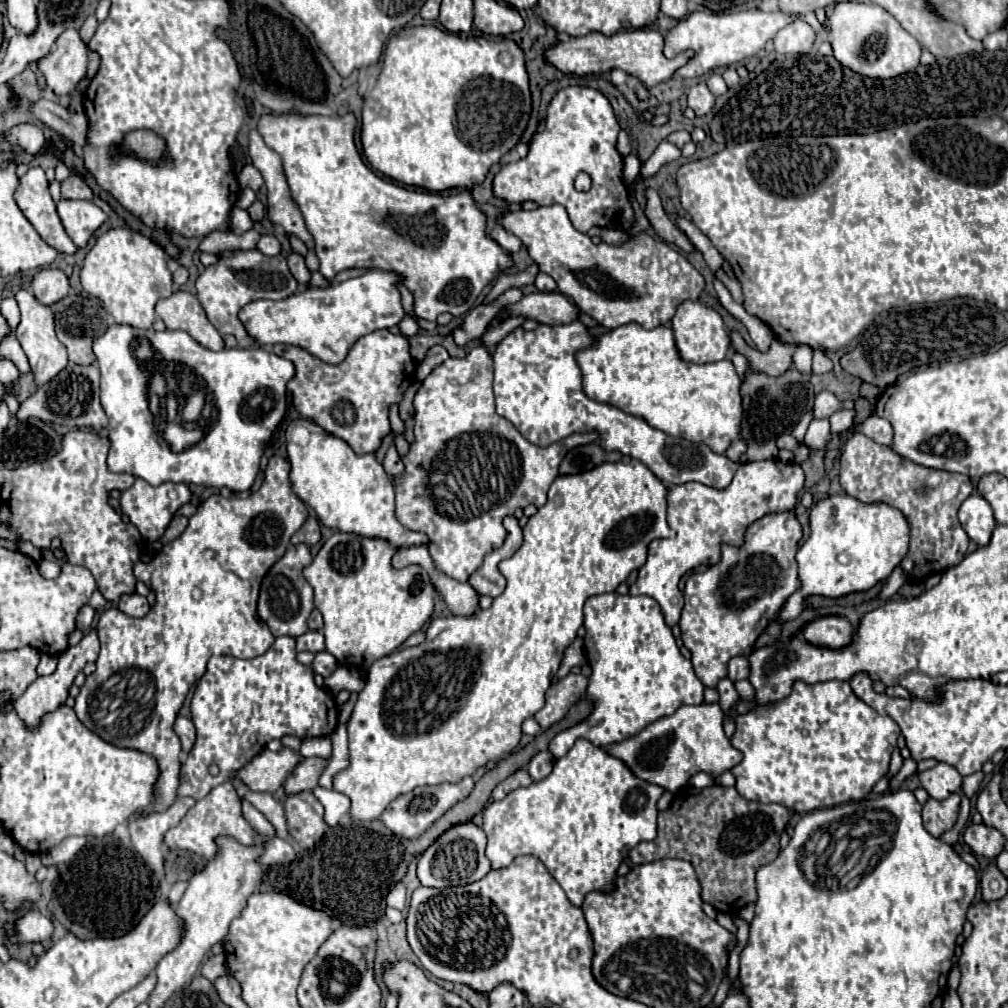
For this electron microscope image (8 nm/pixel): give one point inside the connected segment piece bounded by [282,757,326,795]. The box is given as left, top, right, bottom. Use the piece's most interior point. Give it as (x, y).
(305, 777)

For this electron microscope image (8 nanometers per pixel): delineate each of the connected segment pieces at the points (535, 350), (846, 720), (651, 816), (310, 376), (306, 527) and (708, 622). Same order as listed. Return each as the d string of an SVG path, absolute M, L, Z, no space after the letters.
M580 321L566 325L540 325L534 331L518 327L502 339L494 351L496 411L508 419L524 439L538 447L548 447L572 433L598 431L600 445L606 451L620 451L622 455L640 459L668 485L696 481L706 487L726 489L740 463L714 453L704 443L686 443L682 437L672 437L650 427L642 417L628 415L614 405L598 403L584 395L582 373L574 353L590 343L592 335Z
M794 681L792 693L786 701L756 705L748 713L736 715L736 731L730 737L730 743L744 755L744 759L730 769L736 777L734 787L748 801L780 803L796 813L858 801L866 797L876 781L888 773L890 755L896 747L898 735L898 725L860 701L848 683L826 681L810 685Z
M576 741L562 759L556 759L548 777L542 781L532 781L528 787L518 787L502 801L486 805L486 857L490 859L492 869L504 869L520 855L538 857L546 865L548 873L560 883L568 901L574 907L582 907L588 893L610 893L614 889L616 871L634 845L640 841L652 841L656 837L656 801L662 793L664 789L658 789L658 785L646 785L646 781L630 777L630 769L626 769L622 761L614 761L614 757L610 757L602 747L590 745L590 741Z
M388 329L360 337L338 365L324 363L296 345L278 343L272 351L290 359L296 367L296 375L288 383L296 411L320 425L326 433L346 441L356 455L374 453L380 447L382 439L390 433L388 405L400 403L416 373L416 361L410 357L408 341Z
M308 517L306 523L294 533L292 543L306 543L306 545L316 545L320 541L320 527L318 527L318 519L316 517Z
M792 511L764 515L746 529L740 547L722 543L720 561L708 571L686 579L680 629L684 645L692 651L694 671L704 687L714 689L726 677L728 661L750 651L762 629L766 629L790 593L798 589L794 555L800 539L802 527Z

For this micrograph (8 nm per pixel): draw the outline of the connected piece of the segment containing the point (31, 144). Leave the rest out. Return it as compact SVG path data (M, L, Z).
M18 125L18 127L14 127L14 129L8 133L8 141L10 141L14 147L22 147L22 149L26 149L28 153L36 155L38 149L40 149L42 143L44 143L44 135L42 135L40 127L34 127L34 125Z

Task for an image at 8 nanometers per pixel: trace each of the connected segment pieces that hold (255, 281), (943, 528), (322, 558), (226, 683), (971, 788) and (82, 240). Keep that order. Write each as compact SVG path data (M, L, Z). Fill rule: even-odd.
M238 251L232 257L218 259L218 263L206 267L196 279L196 297L204 307L210 323L218 329L220 335L234 335L240 349L254 349L258 343L246 333L242 321L238 319L238 311L256 299L286 299L294 295L296 289L298 283L286 265L286 257L268 257L260 251Z
M854 433L840 457L840 485L862 503L886 503L902 511L910 523L908 557L900 563L910 579L924 579L932 573L942 573L966 555L968 535L958 521L958 507L972 493L972 483L966 475L926 469L898 457L890 447L870 441L862 433Z
M334 533L324 541L322 549L314 561L304 569L304 579L314 589L314 607L322 613L326 637L326 651L336 657L338 665L354 669L370 669L370 665L394 653L412 633L420 631L434 611L434 587L428 573L420 565L408 565L404 569L394 569L390 559L394 549L382 539L366 539L350 533Z
M278 637L264 655L254 659L236 659L230 655L210 657L190 703L198 739L182 765L178 797L206 797L210 789L228 781L234 771L256 757L270 739L284 735L298 735L300 739L330 735L338 723L336 707L336 701L324 689L316 687L314 671L296 661L296 641L292 637ZM212 763L220 767L220 775L216 777L208 771Z
M978 771L978 773L972 773L972 775L966 775L962 779L962 795L966 795L968 799L972 799L976 795L976 791L980 789L980 781L982 781L984 773Z
M60 199L58 215L68 237L78 247L86 247L94 231L102 227L104 221L108 219L108 215L92 201L74 201L74 199Z

